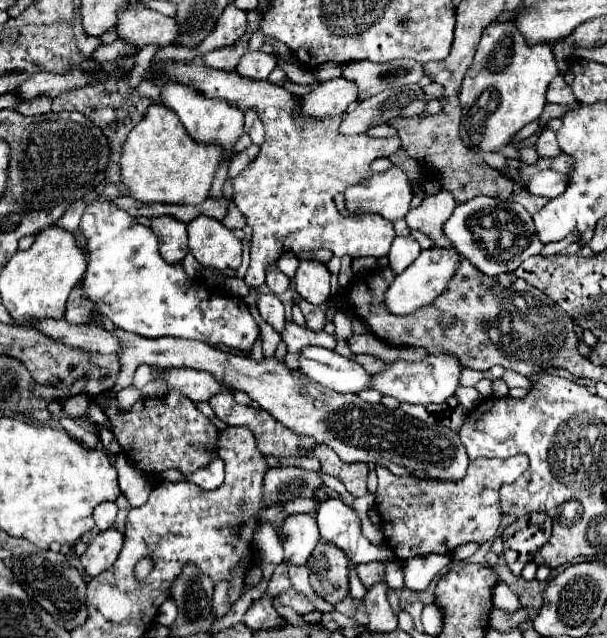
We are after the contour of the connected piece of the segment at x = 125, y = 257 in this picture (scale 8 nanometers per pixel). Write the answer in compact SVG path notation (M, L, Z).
M96 199L86 207L86 213L80 223L80 233L86 237L90 249L88 257L90 263L86 279L82 283L82 291L96 303L98 311L106 315L116 327L120 327L122 331L142 335L146 339L182 337L204 341L212 347L226 347L240 351L252 349L260 331L244 299L216 295L214 291L204 289L204 285L198 279L188 279L182 265L168 265L158 253L156 235L152 233L150 227L140 225L136 217L128 215L126 211L108 203L106 199Z

